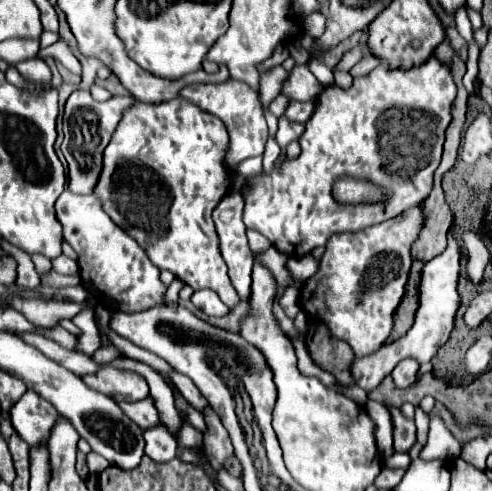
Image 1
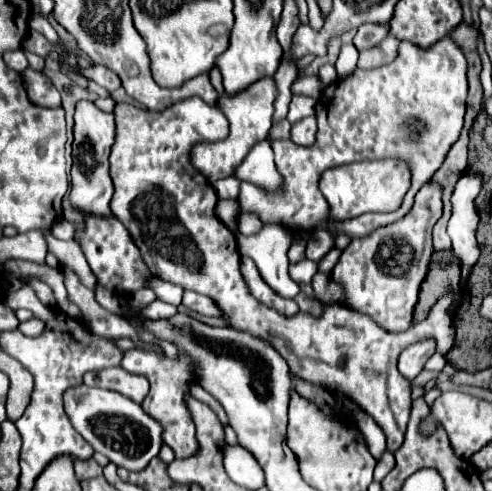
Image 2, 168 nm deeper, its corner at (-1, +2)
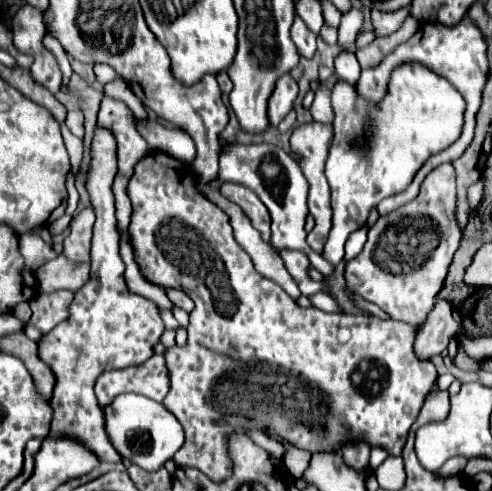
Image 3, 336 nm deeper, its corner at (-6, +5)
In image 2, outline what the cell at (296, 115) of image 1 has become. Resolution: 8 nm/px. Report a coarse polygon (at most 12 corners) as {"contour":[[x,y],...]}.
{"contour":[[315,116],[299,120],[291,128],[295,144],[309,146],[317,132]]}

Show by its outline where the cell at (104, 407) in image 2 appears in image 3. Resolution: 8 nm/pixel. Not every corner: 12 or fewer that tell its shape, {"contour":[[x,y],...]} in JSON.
{"contour":[[118,395],[104,407],[116,451],[158,471],[184,445],[162,403]]}

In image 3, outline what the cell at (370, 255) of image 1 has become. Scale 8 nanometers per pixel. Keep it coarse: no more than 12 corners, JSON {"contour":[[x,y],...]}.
{"contour":[[452,163],[380,217],[348,289],[420,325],[462,229]]}

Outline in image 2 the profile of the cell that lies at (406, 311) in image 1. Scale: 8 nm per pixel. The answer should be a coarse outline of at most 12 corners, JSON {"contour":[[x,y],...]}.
{"contour":[[435,252],[419,290],[413,322],[421,322],[437,298],[459,286],[451,252]]}

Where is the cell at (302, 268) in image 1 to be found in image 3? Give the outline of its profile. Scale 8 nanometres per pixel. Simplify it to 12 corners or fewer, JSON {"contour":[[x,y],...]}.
{"contour":[[368,225],[348,237],[346,241],[346,261],[362,251],[366,243]]}

